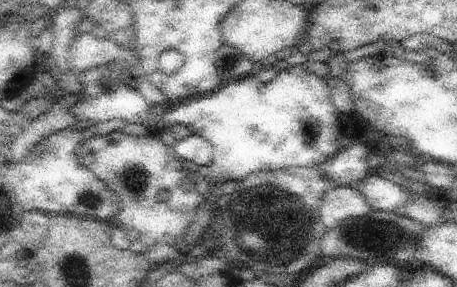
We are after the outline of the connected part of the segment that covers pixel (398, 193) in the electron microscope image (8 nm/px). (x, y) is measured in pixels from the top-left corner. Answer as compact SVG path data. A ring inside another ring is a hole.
M373 170L355 187L370 204L372 210L397 211L408 203L408 194L399 185L380 177Z

